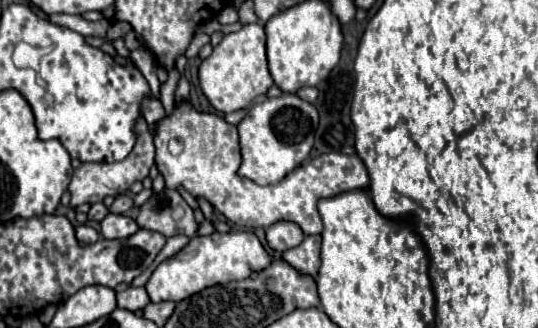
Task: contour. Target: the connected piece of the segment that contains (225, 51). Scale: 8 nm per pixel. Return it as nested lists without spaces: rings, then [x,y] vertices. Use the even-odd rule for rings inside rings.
[[[245,24],[241,30],[227,34],[213,48],[213,54],[201,62],[199,82],[209,102],[223,114],[247,108],[257,96],[265,94],[273,86],[273,78],[267,70],[263,24]]]

